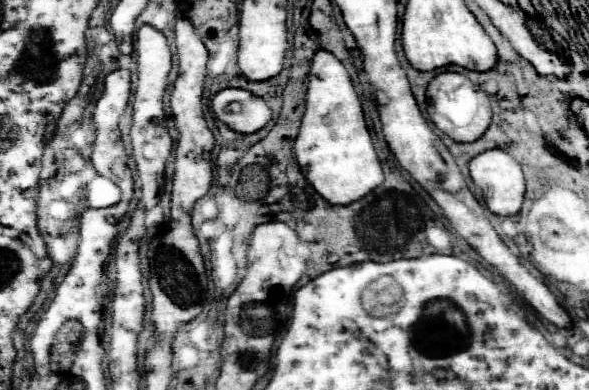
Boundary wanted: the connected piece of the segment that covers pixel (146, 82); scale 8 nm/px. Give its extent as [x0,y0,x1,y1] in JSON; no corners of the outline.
[131,25,171,151]

